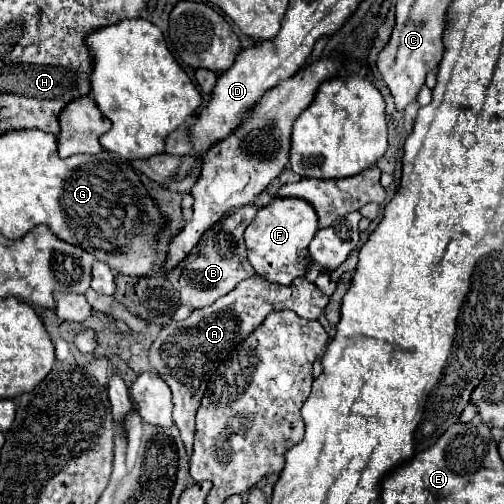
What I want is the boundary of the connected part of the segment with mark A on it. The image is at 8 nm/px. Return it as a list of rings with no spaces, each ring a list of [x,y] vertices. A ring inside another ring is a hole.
[[[255,275],[249,281],[241,281],[241,285],[237,285],[229,295],[217,299],[213,305],[205,309],[195,309],[185,321],[173,321],[159,331],[159,337],[151,345],[149,361],[151,367],[161,373],[163,381],[173,391],[173,421],[181,431],[181,439],[189,455],[193,453],[195,413],[209,383],[209,371],[215,367],[215,363],[221,361],[223,355],[229,355],[229,351],[237,343],[241,343],[257,325],[261,325],[261,319],[265,319],[269,313],[293,309],[303,319],[313,321],[325,311],[327,303],[329,297],[305,277],[299,277],[297,281],[293,281],[293,285],[283,287],[279,283],[269,283],[263,277]],[[191,379],[205,379],[207,383],[191,383]]]

